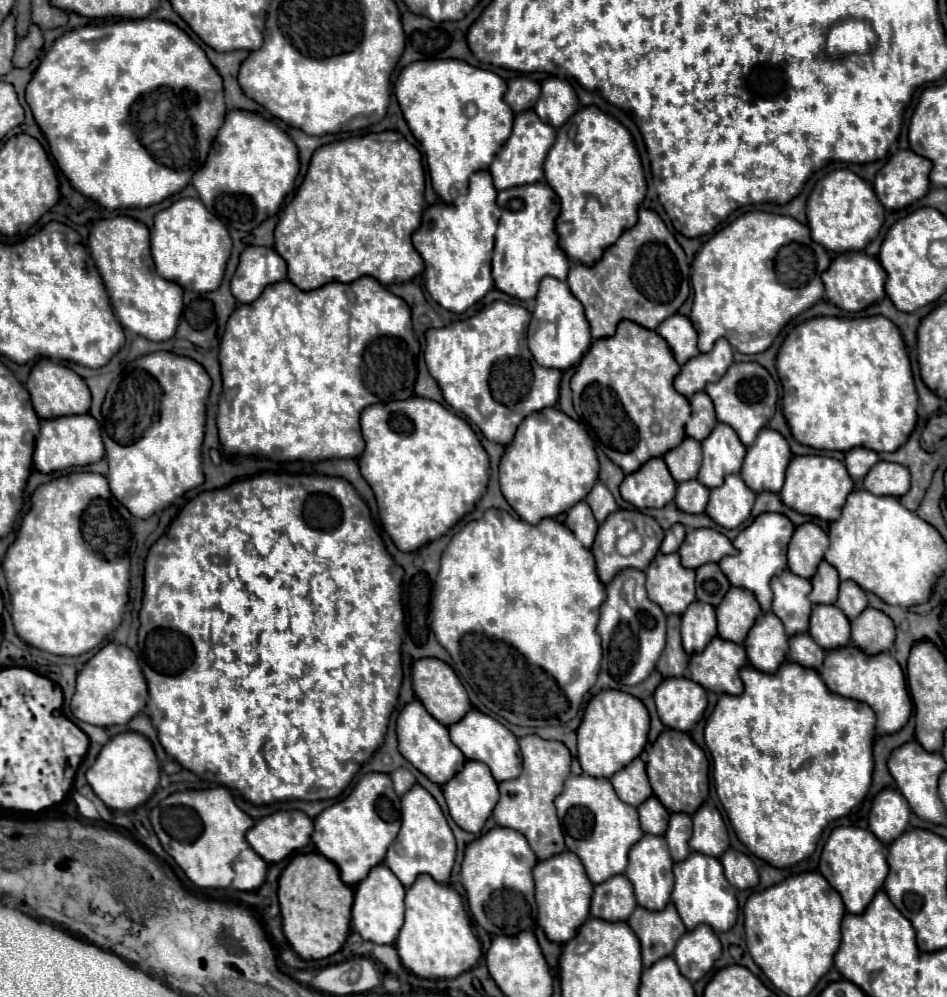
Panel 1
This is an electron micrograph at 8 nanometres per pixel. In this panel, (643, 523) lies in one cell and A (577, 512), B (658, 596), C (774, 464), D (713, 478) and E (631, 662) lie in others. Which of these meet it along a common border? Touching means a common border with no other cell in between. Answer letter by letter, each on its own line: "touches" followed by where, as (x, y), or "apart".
A: touches (594, 537)
B: touches (651, 561)
C: apart
D: apart
E: touches (624, 569)

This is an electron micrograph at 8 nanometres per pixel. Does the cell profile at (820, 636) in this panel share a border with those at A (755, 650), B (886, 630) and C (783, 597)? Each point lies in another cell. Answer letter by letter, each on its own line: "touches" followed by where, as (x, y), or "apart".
A: apart
B: touches (850, 631)
C: touches (809, 619)

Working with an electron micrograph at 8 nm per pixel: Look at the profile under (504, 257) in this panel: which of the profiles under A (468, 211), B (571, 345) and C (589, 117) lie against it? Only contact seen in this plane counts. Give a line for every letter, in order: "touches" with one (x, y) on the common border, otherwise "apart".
A: touches (494, 239)
B: touches (551, 277)
C: touches (555, 220)

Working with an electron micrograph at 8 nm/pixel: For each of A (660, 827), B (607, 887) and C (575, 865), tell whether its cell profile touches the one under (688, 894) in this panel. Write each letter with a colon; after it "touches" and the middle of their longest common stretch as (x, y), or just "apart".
A: apart
B: apart
C: apart

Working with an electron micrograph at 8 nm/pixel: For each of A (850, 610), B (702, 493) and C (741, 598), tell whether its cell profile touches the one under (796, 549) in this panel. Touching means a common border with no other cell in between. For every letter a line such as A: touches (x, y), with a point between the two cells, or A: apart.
A: apart
B: apart
C: apart

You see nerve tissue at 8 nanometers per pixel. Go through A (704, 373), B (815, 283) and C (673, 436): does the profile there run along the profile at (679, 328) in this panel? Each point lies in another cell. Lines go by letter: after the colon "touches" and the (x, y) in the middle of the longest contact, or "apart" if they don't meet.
A: touches (691, 358)
B: touches (696, 334)
C: touches (668, 346)

